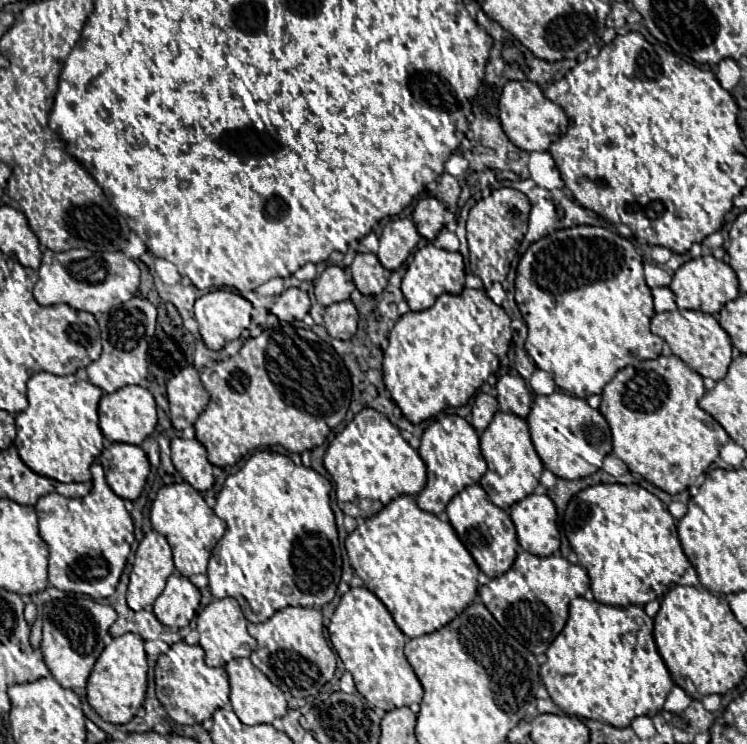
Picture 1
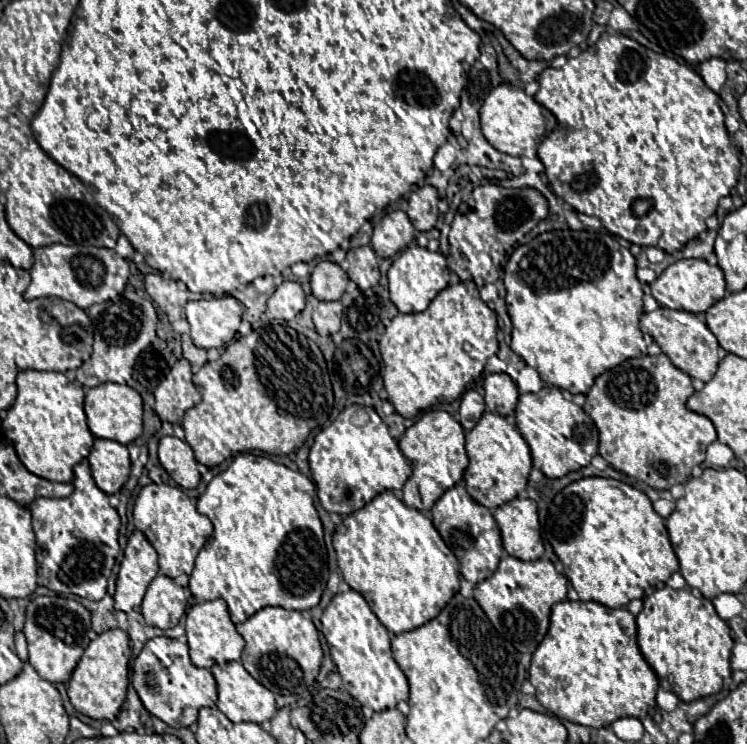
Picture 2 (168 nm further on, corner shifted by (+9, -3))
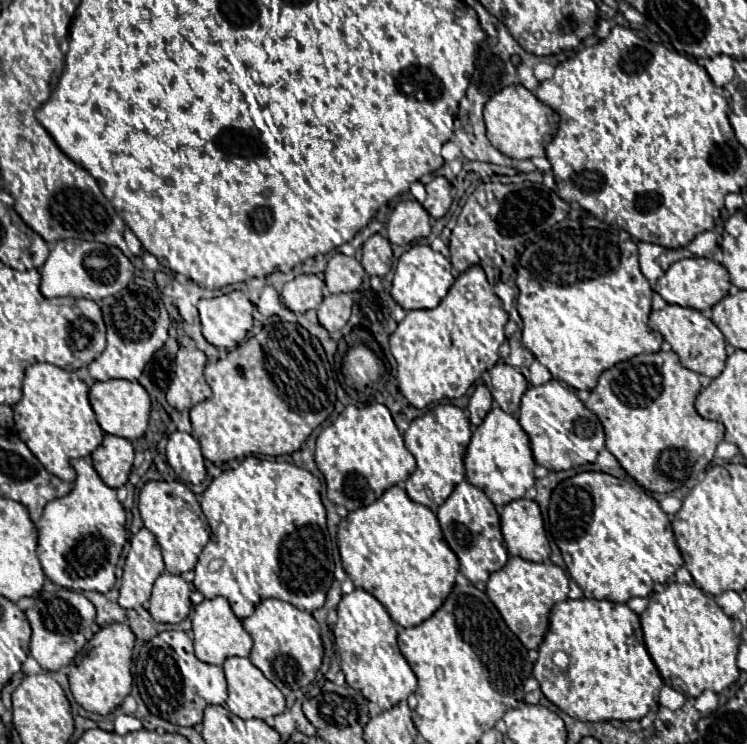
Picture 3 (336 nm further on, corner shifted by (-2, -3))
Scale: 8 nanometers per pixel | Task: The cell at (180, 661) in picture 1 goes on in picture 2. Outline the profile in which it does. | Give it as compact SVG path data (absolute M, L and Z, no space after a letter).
M154 637L146 641L140 655L132 663L132 685L146 711L162 719L170 727L190 727L198 719L202 707L216 707L216 681L208 669L200 669L190 661L188 645L172 637Z

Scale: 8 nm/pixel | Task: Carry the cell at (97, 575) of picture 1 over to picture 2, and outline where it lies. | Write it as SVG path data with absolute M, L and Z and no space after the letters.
M88 461L74 465L74 493L64 499L38 497L32 505L32 527L36 533L36 561L38 583L64 595L78 595L84 599L102 599L106 595L106 581L120 551L118 511L108 503L108 495L100 491L90 475Z

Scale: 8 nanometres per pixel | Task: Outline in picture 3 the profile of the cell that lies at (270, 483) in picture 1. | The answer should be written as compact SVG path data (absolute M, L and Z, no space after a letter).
M247 457L237 469L221 473L201 495L201 509L213 531L211 541L205 545L195 567L193 585L207 599L225 597L231 603L237 619L247 619L253 607L263 599L281 599L297 609L315 611L325 603L325 595L333 583L333 559L329 555L329 531L325 519L325 507L321 503L321 481L307 469L293 463L267 461Z

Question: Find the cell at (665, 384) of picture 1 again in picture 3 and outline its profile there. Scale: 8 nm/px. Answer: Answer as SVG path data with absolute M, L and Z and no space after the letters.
M657 351L649 355L635 355L629 361L617 363L615 367L601 373L597 387L591 391L585 401L587 409L591 409L605 429L605 447L617 457L621 467L645 489L669 493L679 489L681 485L689 485L697 481L699 473L713 461L715 447L723 441L725 427L717 421L703 419L695 411L695 397L701 391L699 375L681 365L679 357L669 351Z

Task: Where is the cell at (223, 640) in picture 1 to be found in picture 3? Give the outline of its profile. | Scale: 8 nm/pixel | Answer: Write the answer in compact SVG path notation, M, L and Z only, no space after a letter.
M225 597L205 599L195 607L193 613L193 645L195 645L195 657L203 663L211 665L223 665L229 657L249 657L253 641L251 635L243 629L241 621L231 611L231 605Z

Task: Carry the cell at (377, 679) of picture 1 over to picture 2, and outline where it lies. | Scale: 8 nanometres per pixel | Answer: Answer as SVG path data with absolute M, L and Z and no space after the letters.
M350 589L334 595L330 605L324 609L322 625L332 661L342 675L342 687L356 701L372 707L374 711L384 711L396 707L398 701L408 699L408 679L392 657L388 629L378 621L358 591Z

